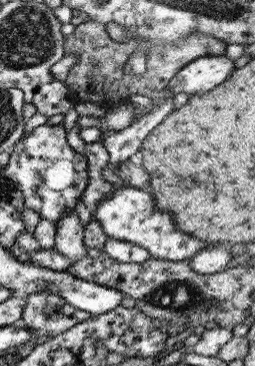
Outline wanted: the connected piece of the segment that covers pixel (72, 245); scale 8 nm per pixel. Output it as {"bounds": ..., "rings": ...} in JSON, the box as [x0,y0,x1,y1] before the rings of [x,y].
{"bounds":[55,209,86,263],"rings":[[[75,209],[56,224],[55,249],[73,263],[86,257],[84,227]]]}

